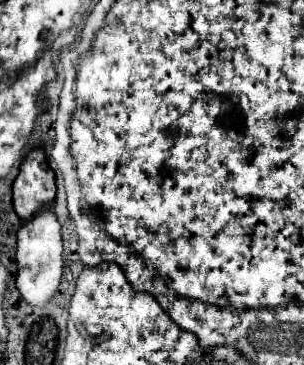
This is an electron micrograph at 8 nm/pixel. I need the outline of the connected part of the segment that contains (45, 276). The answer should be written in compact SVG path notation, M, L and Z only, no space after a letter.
M43 211L39 217L25 223L17 233L17 289L21 297L33 307L45 307L55 293L63 277L63 257L61 257L61 225L53 211Z

